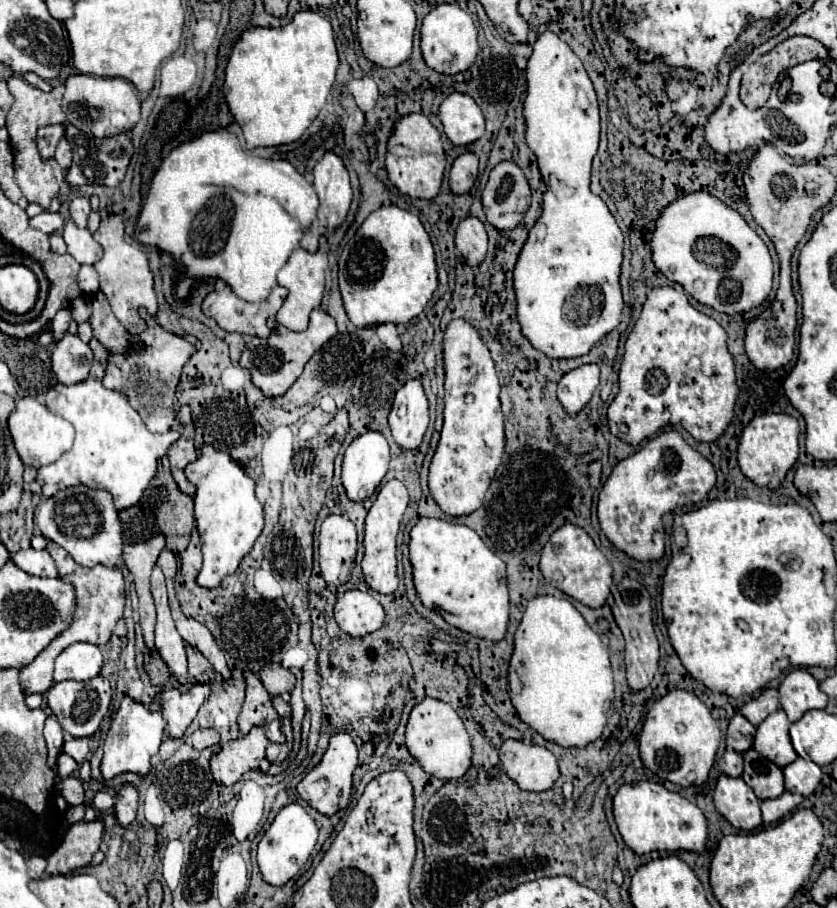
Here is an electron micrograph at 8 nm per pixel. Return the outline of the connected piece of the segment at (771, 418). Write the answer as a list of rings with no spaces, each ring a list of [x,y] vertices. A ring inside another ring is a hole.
[[[763,414],[753,418],[739,440],[739,468],[757,486],[783,482],[799,458],[799,422],[789,414]]]

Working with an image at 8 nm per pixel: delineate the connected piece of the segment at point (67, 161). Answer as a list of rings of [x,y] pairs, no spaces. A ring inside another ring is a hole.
[[[63,138],[63,142],[59,142],[53,158],[55,158],[57,164],[61,166],[61,170],[69,170],[69,168],[71,168],[71,146],[67,144],[65,138]]]

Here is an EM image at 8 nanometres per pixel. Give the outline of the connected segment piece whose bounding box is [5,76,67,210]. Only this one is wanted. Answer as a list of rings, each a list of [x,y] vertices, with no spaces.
[[[11,76],[7,80],[7,86],[9,86],[11,94],[15,96],[15,104],[11,106],[11,110],[7,114],[7,122],[5,122],[5,128],[9,132],[9,144],[11,144],[13,158],[15,158],[15,162],[13,162],[15,180],[29,202],[35,202],[47,210],[51,198],[59,194],[59,180],[57,180],[59,166],[55,166],[53,158],[47,158],[47,160],[41,158],[41,154],[37,150],[37,130],[43,126],[49,126],[49,124],[67,122],[65,114],[61,110],[63,84],[53,86],[51,92],[43,92],[43,90],[31,86],[29,82],[25,82],[21,76]]]

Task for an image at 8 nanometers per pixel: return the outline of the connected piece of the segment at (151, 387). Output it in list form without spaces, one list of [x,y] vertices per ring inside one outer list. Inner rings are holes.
[[[97,292],[93,296],[93,314],[91,314],[89,322],[93,328],[93,336],[109,350],[103,386],[127,396],[129,404],[143,418],[147,430],[151,430],[151,432],[171,430],[175,424],[175,412],[173,412],[175,388],[179,384],[181,368],[187,364],[187,360],[195,352],[195,346],[189,344],[187,340],[183,340],[181,336],[171,334],[165,328],[161,328],[149,314],[145,314],[145,322],[147,322],[147,330],[143,332],[145,336],[129,338],[123,332],[123,326],[119,324],[119,320],[111,314],[111,306],[103,292]],[[133,344],[141,344],[143,348],[135,354]],[[153,370],[157,370],[159,374],[153,374]]]

